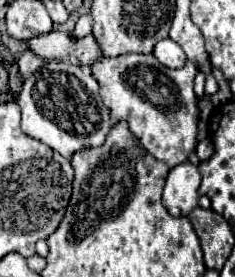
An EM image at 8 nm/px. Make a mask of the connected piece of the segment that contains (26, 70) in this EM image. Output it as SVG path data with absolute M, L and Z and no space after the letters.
M24 51L24 55L18 59L18 67L20 67L22 79L26 79L26 77L32 77L32 73L42 67L42 59L36 57L32 51Z

